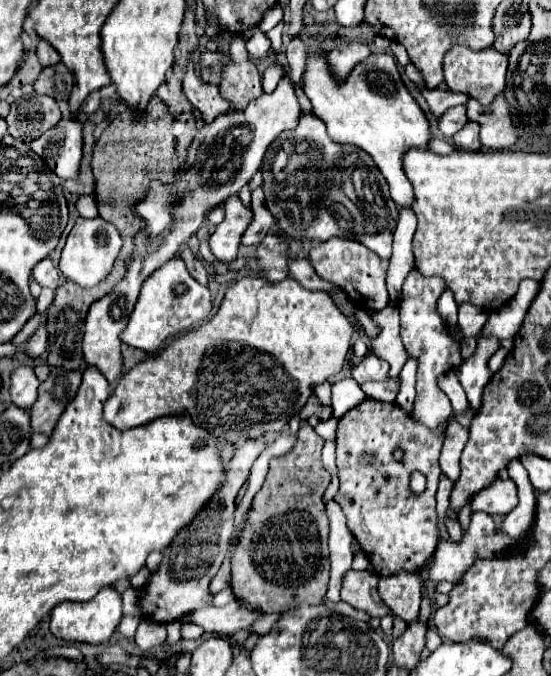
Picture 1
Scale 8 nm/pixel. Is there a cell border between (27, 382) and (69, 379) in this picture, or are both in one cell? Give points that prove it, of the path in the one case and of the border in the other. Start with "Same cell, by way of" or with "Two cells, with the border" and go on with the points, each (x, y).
Two cells, with the border (29, 411), (31, 409), (31, 406), (33, 406), (33, 404), (35, 404), (35, 402), (37, 401), (38, 389), (41, 385), (41, 382)

